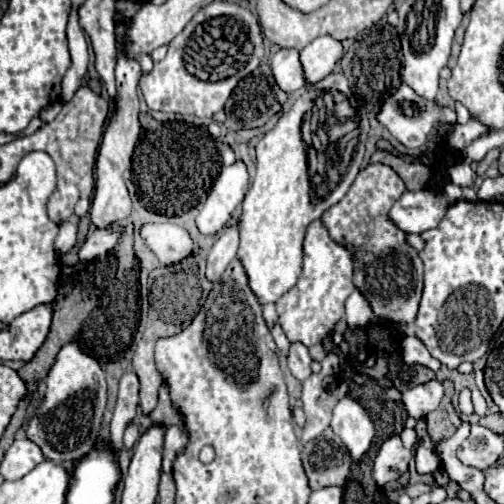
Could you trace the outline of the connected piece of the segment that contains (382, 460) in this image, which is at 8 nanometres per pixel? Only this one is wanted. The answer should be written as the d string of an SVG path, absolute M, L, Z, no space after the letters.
M390 436L382 444L382 448L374 460L374 470L372 470L374 482L382 488L388 482L398 480L408 470L410 460L412 460L412 452L402 446L400 436Z

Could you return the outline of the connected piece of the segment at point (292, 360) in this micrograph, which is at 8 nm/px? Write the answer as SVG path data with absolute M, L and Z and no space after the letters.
M292 344L290 346L290 354L288 354L288 368L290 368L290 372L298 380L306 380L312 374L310 364L312 364L312 358L308 354L308 348L300 346L300 344Z

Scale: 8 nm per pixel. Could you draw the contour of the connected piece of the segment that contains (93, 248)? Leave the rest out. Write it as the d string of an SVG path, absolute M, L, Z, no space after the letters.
M122 224L120 226L112 226L112 230L96 230L94 228L92 236L84 242L84 246L78 252L80 262L90 262L94 258L104 256L116 244L120 232L122 232Z

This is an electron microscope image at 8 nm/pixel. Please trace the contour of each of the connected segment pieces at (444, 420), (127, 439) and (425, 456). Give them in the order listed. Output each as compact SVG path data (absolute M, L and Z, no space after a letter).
M444 380L444 398L440 402L440 406L430 412L426 416L426 424L428 424L428 434L432 440L442 440L442 438L450 438L458 426L460 426L460 418L458 412L452 408L452 382Z
M130 422L128 428L126 428L126 432L124 432L124 446L130 450L130 448L138 442L138 438L140 438L138 424L136 424L136 422Z
M416 444L416 452L414 452L414 464L418 474L434 474L436 468L440 466L438 456L424 444Z

